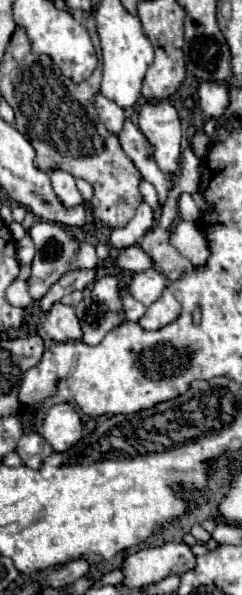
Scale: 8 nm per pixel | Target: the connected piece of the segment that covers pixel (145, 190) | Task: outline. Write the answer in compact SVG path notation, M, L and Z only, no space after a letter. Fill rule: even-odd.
M143 182L139 190L141 190L141 194L143 194L143 200L153 208L153 212L157 212L157 210L159 210L159 200L157 200L155 188L153 188L149 182Z

